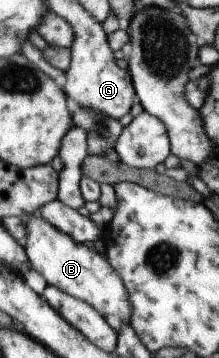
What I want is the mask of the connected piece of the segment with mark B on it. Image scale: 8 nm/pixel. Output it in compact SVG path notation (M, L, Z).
M40 214L29 219L28 241L25 245L28 259L36 271L40 271L50 286L58 287L74 297L93 305L104 317L115 315L122 323L132 323L132 303L123 278L110 265L107 256L97 253L77 241L61 229L48 223Z

